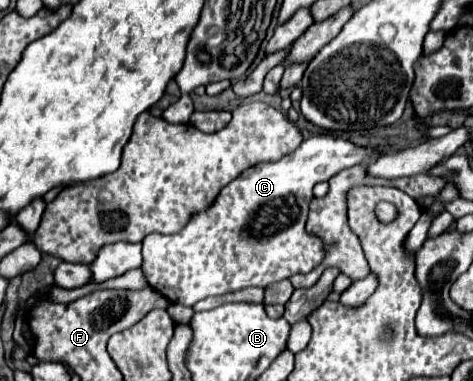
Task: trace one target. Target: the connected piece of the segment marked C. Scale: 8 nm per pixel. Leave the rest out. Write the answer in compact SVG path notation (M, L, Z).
M315 135L279 161L245 169L219 191L211 207L193 213L179 233L151 233L143 239L141 269L147 283L171 303L193 307L211 295L245 287L265 289L271 283L315 269L323 261L323 241L305 231L313 187L341 169L369 161L371 153L373 149L357 147L341 137Z

